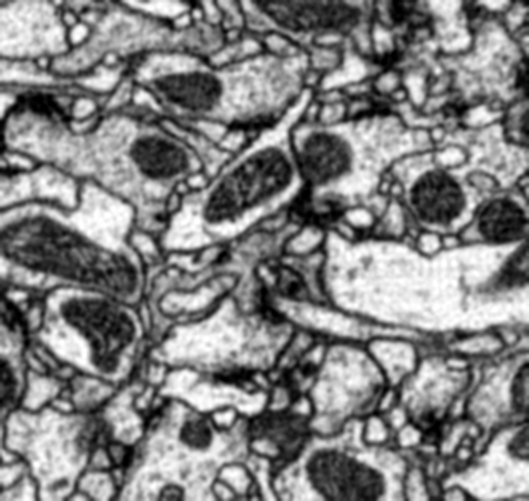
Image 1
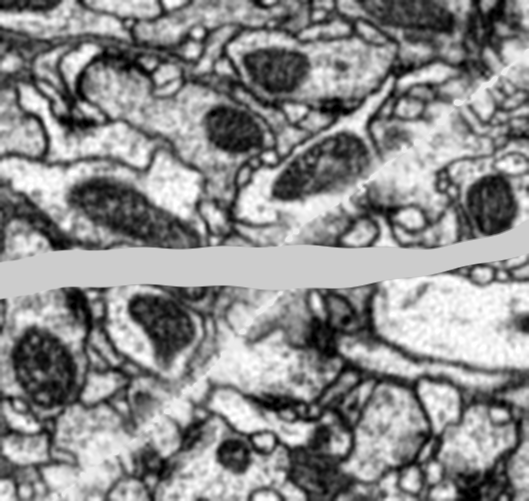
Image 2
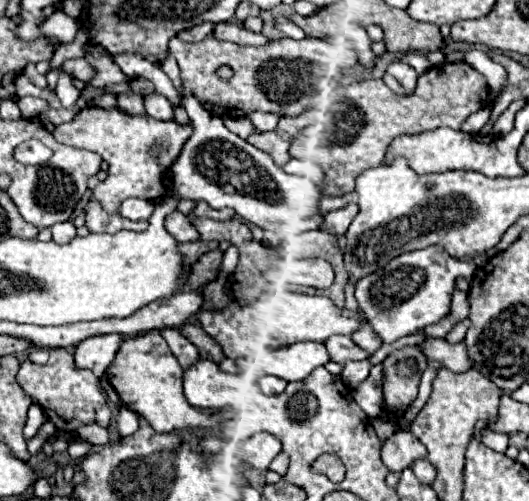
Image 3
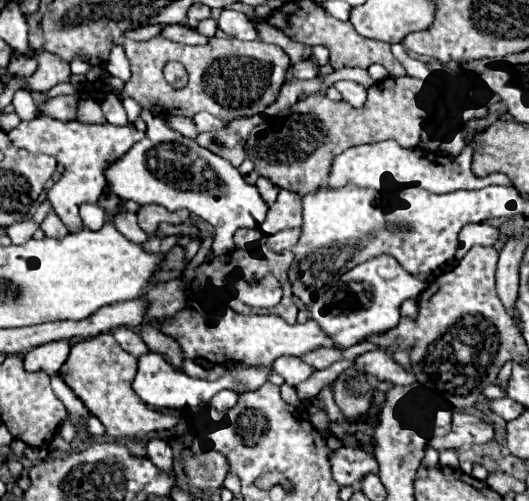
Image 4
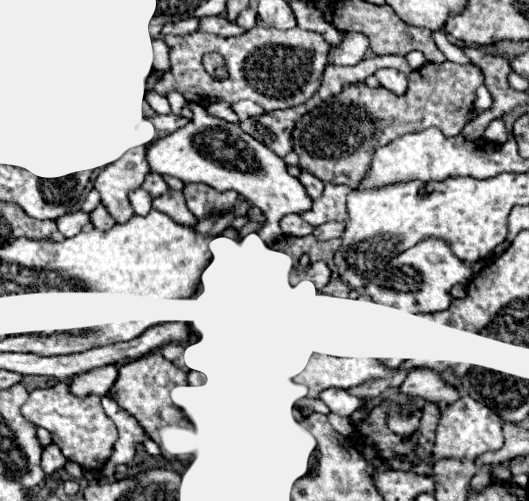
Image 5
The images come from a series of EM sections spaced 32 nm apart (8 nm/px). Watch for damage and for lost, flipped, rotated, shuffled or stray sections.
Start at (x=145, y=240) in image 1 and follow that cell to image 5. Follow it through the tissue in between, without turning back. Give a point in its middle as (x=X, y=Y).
(x=325, y=233)

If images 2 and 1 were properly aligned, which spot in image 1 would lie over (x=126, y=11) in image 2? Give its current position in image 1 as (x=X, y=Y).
(x=39, y=52)

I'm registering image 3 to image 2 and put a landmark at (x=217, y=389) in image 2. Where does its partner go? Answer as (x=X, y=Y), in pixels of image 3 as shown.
(x=322, y=343)

